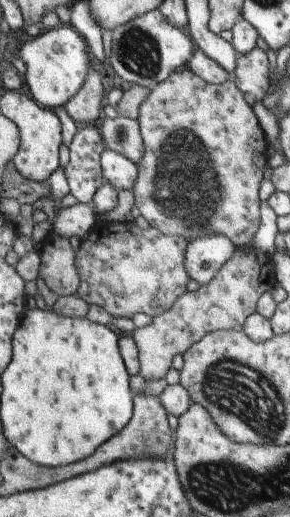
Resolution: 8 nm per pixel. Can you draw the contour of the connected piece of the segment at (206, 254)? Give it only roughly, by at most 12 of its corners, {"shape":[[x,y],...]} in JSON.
{"shape":[[224,235],[190,242],[187,270],[208,285],[235,245]]}

